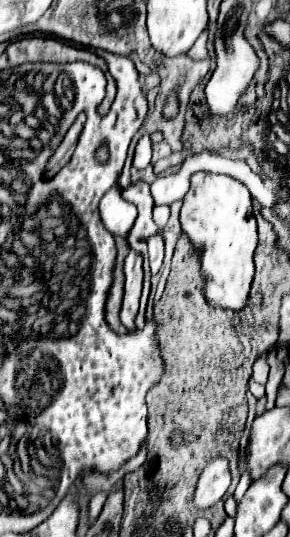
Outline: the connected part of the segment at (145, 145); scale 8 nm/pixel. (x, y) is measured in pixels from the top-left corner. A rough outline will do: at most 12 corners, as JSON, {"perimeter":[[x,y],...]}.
{"perimeter":[[142,136],[136,146],[134,166],[144,170],[152,158],[152,144]]}

